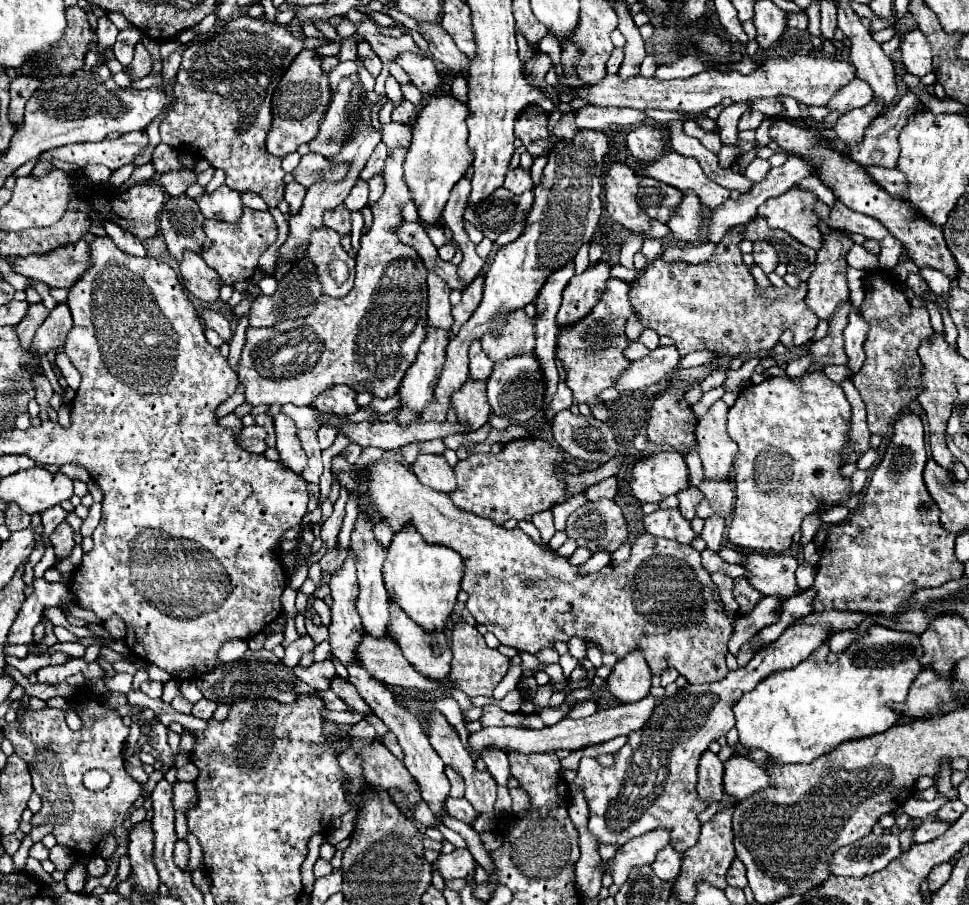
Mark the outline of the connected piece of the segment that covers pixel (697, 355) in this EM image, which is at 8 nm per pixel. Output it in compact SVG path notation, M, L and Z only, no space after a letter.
M694 352L684 356L684 360L678 362L680 368L692 368L692 366L702 366L702 364L710 364L714 362L718 356L708 356L708 352Z

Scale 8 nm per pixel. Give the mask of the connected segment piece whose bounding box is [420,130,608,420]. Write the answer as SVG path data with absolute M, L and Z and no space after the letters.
M580 130L572 140L562 140L560 144L556 144L556 152L552 156L548 156L548 164L542 174L542 184L532 190L536 200L534 200L532 210L528 212L524 234L516 242L498 250L492 266L488 268L486 280L484 280L484 298L482 298L480 306L476 308L476 312L472 314L472 318L460 328L458 336L454 336L450 340L450 344L446 348L446 364L444 364L440 380L434 388L434 400L422 410L422 414L420 414L422 420L446 420L450 396L468 380L468 346L472 344L472 340L480 340L484 336L484 332L488 332L488 328L492 328L492 316L496 312L512 312L516 308L522 308L522 306L534 302L540 288L544 286L544 280L556 268L560 268L560 264L564 264L564 260L572 260L582 244L590 242L590 238L598 226L600 212L602 212L600 192L602 192L602 174L604 174L606 152L608 152L606 134L592 132L592 130Z

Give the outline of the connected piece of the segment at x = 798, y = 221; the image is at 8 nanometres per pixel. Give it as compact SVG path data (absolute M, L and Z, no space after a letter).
M790 188L778 198L766 200L758 208L758 214L766 218L772 230L784 230L800 244L820 250L820 230L816 228L818 216L812 212L812 206L818 198L810 192Z

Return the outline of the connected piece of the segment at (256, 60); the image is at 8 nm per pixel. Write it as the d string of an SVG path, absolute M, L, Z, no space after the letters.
M238 16L218 28L198 36L182 56L180 70L174 80L170 112L160 122L162 142L178 152L194 154L206 158L214 168L226 172L226 184L238 192L256 192L264 198L268 206L276 206L284 198L284 170L280 168L280 158L268 154L264 140L272 124L270 100L282 80L290 62L302 50L302 40L290 36L284 24L274 24L266 20L254 20L250 16Z

